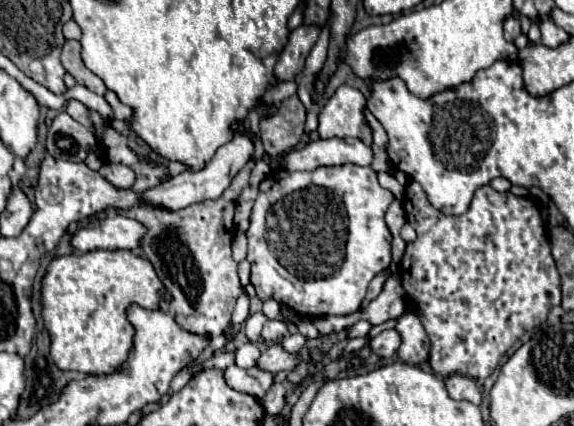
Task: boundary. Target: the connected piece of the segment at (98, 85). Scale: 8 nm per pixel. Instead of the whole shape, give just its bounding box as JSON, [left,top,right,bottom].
[62,41,108,95]

